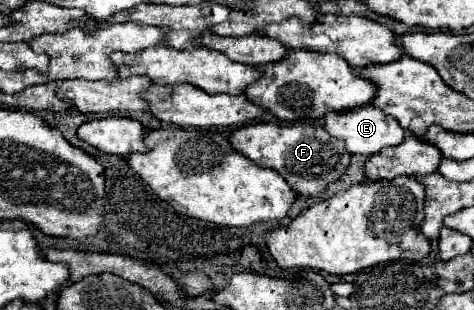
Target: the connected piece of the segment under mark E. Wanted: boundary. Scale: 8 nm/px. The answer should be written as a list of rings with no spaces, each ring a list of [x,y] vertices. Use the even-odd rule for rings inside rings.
[[[370,103],[350,109],[350,111],[344,111],[344,113],[328,113],[326,115],[326,131],[338,139],[344,139],[346,149],[352,155],[364,155],[364,157],[380,153],[384,147],[396,147],[404,139],[404,131],[398,125],[398,121],[394,117],[388,117],[386,113],[382,113],[382,109],[378,109]]]

